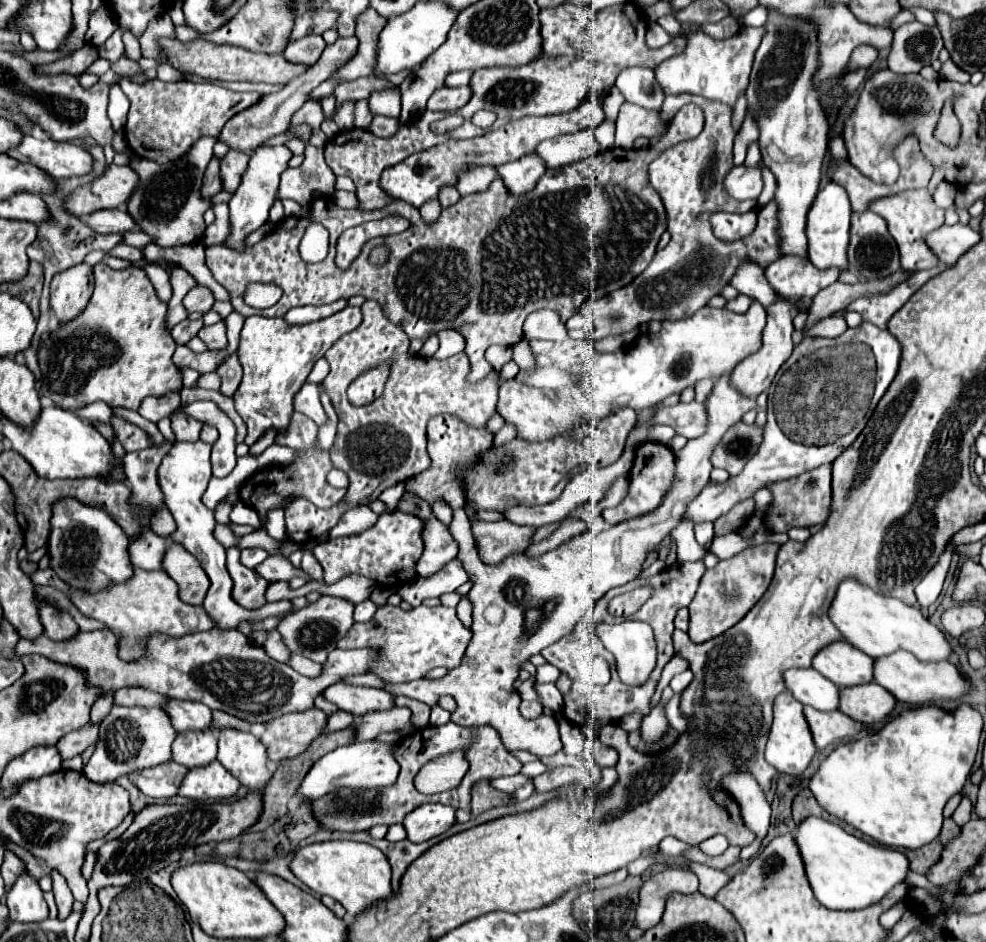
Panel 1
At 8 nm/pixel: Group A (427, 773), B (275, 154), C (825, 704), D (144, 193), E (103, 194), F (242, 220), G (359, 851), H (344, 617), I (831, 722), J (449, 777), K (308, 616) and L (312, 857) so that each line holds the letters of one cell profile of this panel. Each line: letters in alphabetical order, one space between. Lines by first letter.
A J
B F
C
D
E
G L
H K
I

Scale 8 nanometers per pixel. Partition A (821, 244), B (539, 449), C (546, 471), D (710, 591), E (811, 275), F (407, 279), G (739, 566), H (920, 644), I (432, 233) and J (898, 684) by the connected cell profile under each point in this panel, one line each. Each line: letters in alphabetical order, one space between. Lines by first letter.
A
B C
D G
E
F I
H
J

